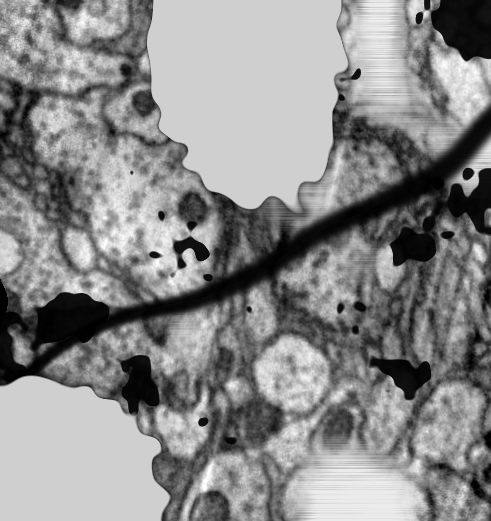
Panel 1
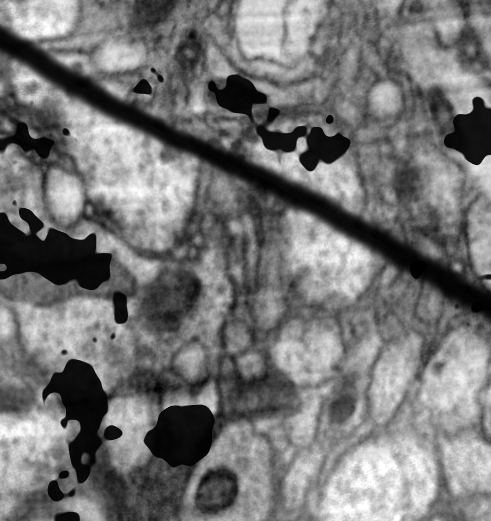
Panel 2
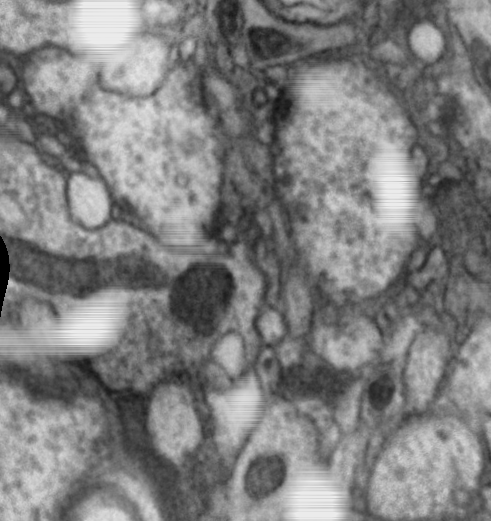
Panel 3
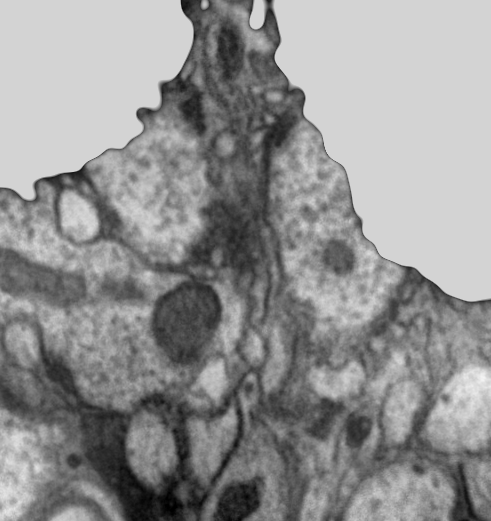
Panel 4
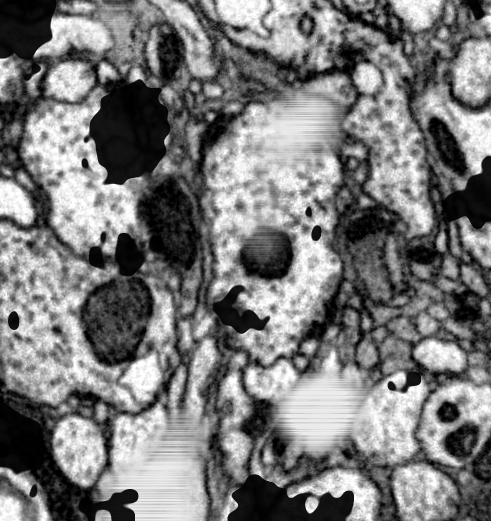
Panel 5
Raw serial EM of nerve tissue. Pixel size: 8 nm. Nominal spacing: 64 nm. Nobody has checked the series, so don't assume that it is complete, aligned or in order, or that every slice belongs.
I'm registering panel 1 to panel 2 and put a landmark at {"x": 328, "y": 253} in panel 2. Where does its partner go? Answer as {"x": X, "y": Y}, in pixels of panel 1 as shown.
{"x": 314, "y": 281}

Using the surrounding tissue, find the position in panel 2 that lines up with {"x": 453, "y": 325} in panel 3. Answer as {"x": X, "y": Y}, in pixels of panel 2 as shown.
{"x": 421, "y": 343}

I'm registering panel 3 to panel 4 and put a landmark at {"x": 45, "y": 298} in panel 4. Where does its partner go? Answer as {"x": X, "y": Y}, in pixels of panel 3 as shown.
{"x": 59, "y": 285}

